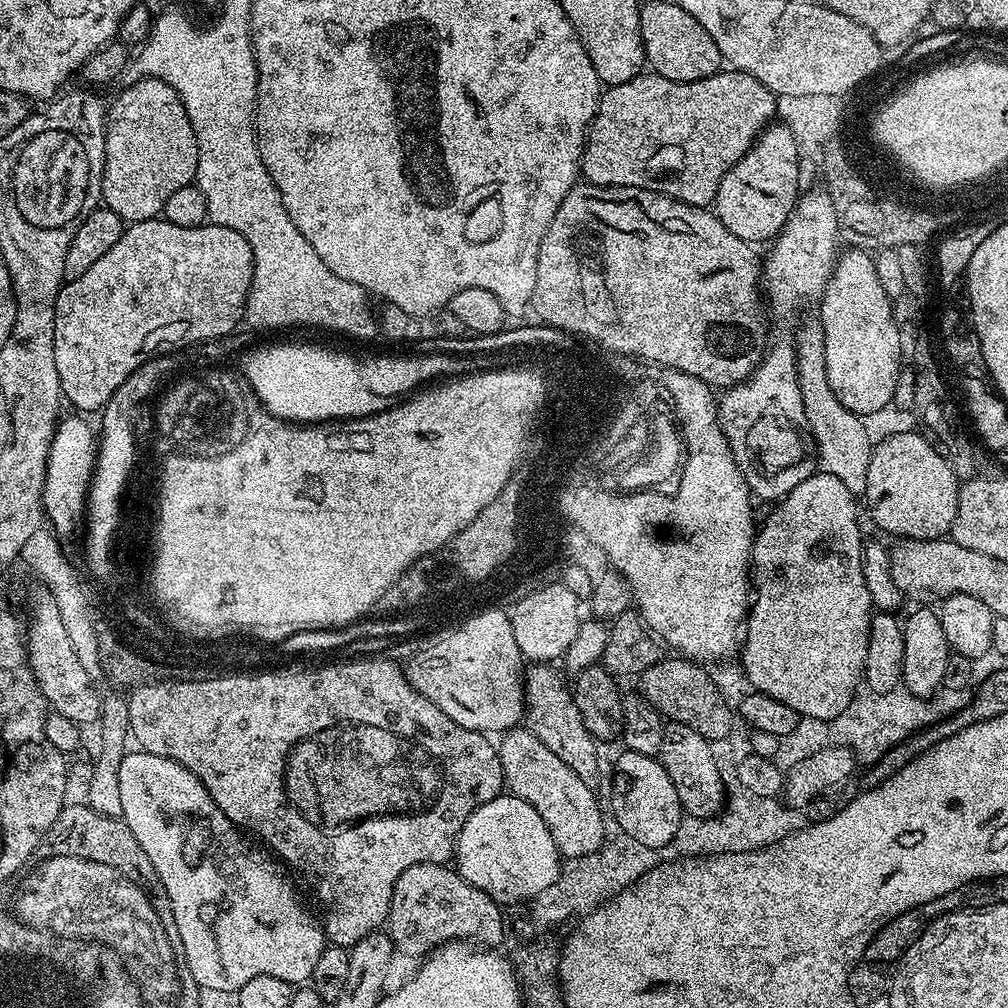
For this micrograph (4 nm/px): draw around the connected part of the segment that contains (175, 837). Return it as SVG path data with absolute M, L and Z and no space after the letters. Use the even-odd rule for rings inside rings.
M143 750L135 751L125 751L118 763L118 791L122 794L122 819L134 832L134 837L141 843L142 850L150 858L150 862L157 870L162 886L165 887L166 894L169 895L170 906L173 907L174 922L177 923L182 950L185 952L186 966L189 967L194 982L207 991L216 991L219 994L225 994L225 992L235 994L239 988L246 986L246 982L250 982L250 978L258 978L256 974L256 916L248 916L248 872L244 872L244 864L240 864L240 860L236 860L236 856L240 856L240 852L248 852L248 848L240 843L239 831L215 804L211 794L207 792L198 777L170 757L162 757ZM224 844L232 844L232 868L224 868Z

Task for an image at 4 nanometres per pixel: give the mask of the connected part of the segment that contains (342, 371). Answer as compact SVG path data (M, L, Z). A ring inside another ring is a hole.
M264 344L261 348L249 347L243 353L239 371L251 388L265 412L285 422L331 422L338 415L341 420L362 418L367 415L366 405L377 407L383 399L381 396L364 388L360 384L360 376L356 376L356 368L348 364L348 354L331 352L328 348L315 348L312 344Z

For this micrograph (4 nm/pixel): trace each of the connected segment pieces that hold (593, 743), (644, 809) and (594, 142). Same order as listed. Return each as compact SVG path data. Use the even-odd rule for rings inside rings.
M536 662L525 671L526 727L529 732L534 734L534 738L538 738L538 742L550 746L550 750L554 750L554 754L558 754L558 758L562 758L562 762L566 762L566 766L570 766L570 770L574 770L574 774L578 774L578 778L589 782L595 781L596 771L600 768L600 756L596 753L598 741L592 737L590 730L586 730L586 726L582 722L582 714L578 714L578 706L572 697L572 688L569 681L567 684L563 680L565 677L559 671L556 673L552 668L555 667L551 663Z
M627 750L621 753L616 760L616 773L612 776L611 815L616 815L629 841L640 842L644 850L661 850L675 838L682 823L678 790L674 790L670 774L666 774L656 756Z
M645 70L639 76L630 78L630 82L622 82L605 87L600 94L600 104L596 107L596 117L588 126L588 134L584 142L584 155L580 157L580 170L583 179L596 186L630 186L645 188L648 191L660 192L672 199L694 207L707 209L715 201L718 186L722 186L722 178L738 161L740 161L756 142L756 137L773 123L778 112L778 97L758 78L739 70L721 70L710 78L698 78L694 82L674 82L670 78L662 78L658 73Z

